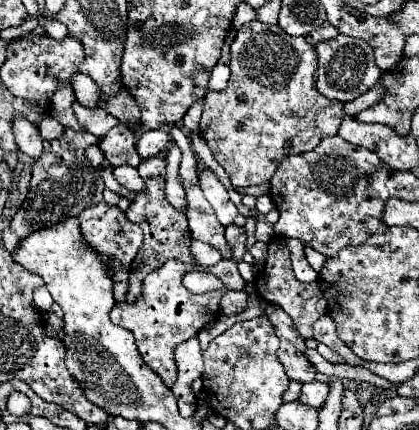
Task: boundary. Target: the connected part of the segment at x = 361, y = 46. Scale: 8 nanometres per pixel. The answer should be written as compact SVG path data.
M337 35L335 39L319 41L315 45L317 51L317 91L333 101L353 101L361 93L365 93L369 87L373 87L381 79L381 69L375 65L373 49L363 39L353 39L347 35Z

